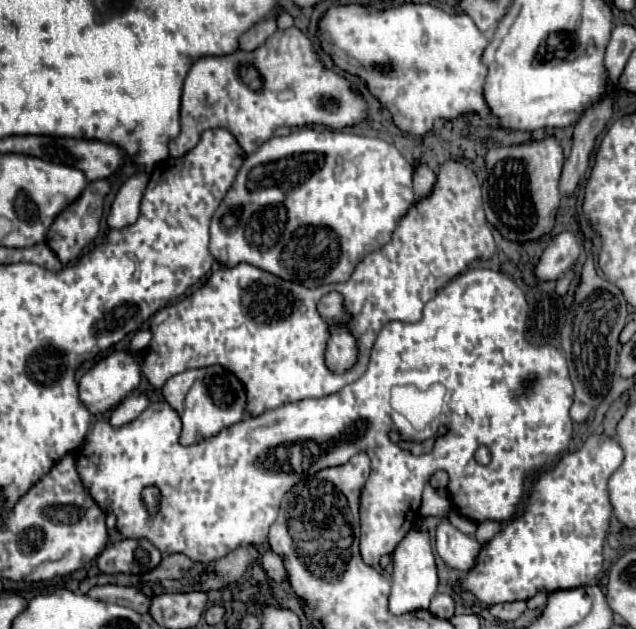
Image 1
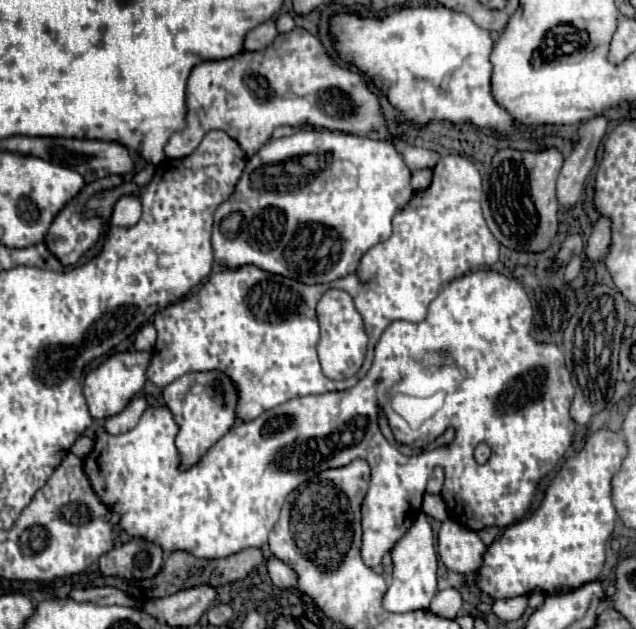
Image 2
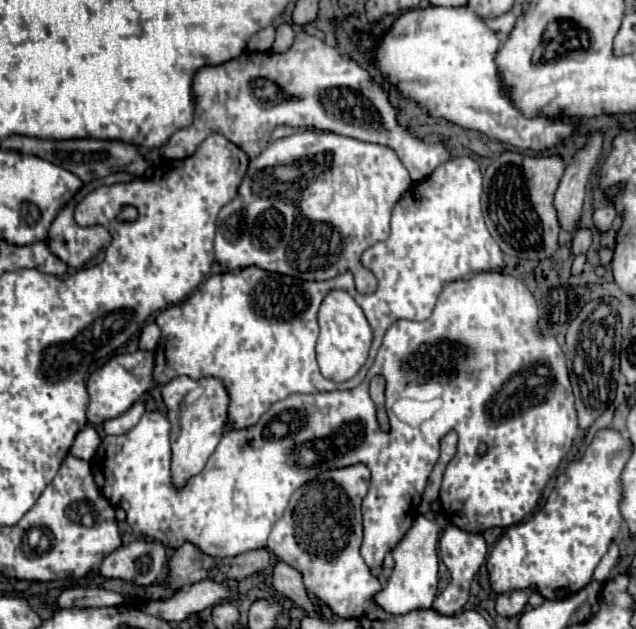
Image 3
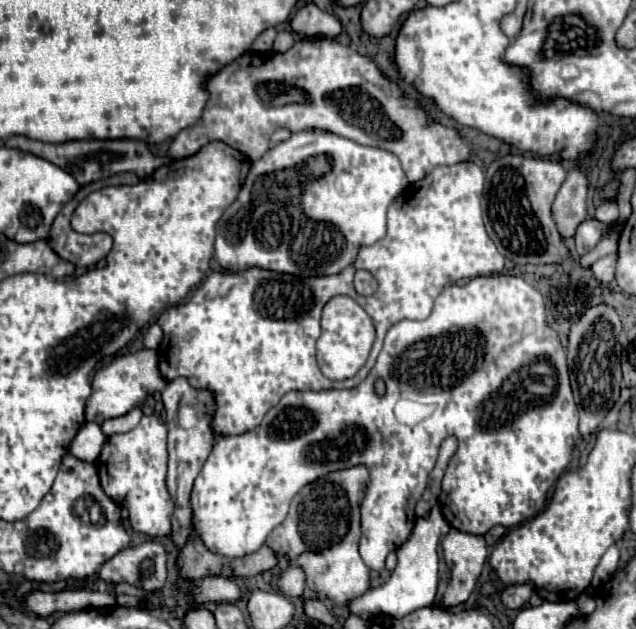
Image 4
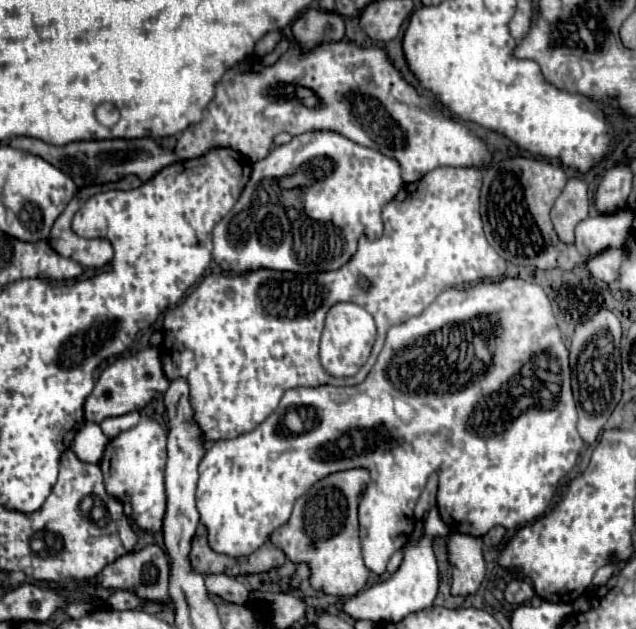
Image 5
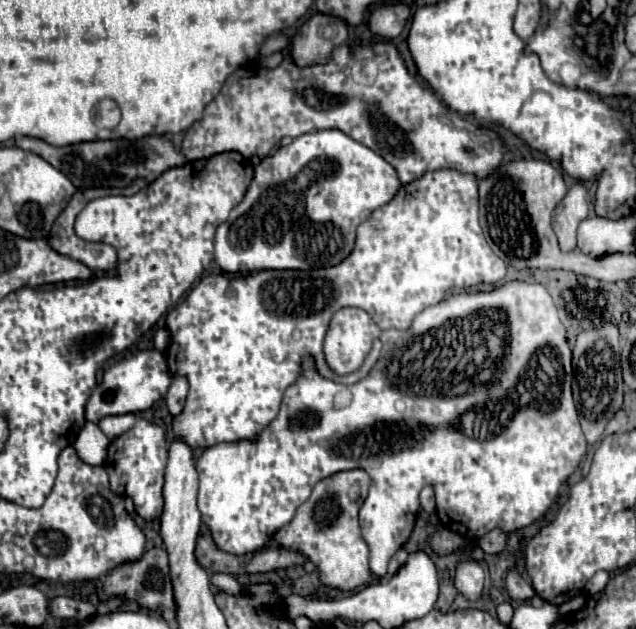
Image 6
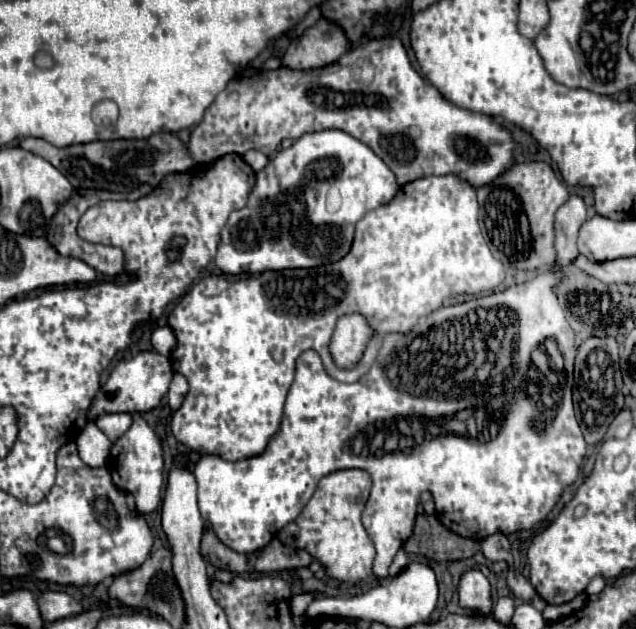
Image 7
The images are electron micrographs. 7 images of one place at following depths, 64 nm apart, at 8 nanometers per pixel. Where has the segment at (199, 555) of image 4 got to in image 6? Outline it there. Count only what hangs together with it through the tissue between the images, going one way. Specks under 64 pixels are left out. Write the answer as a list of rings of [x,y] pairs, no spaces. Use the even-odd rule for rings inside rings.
[[[202,530],[202,534],[196,540],[196,560],[202,568],[208,568],[212,572],[228,572],[228,574],[240,574],[242,560],[234,554],[222,552],[212,542],[212,536],[208,530]]]

